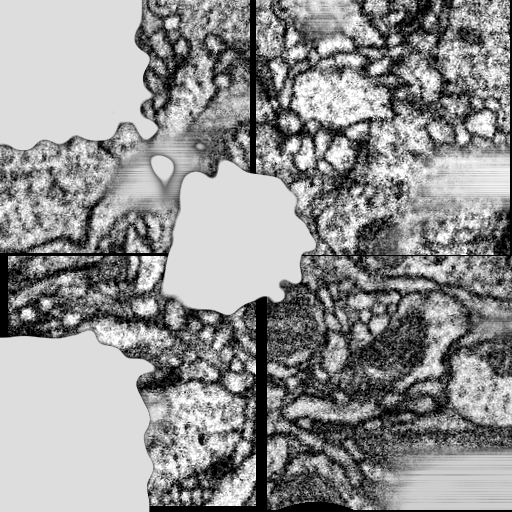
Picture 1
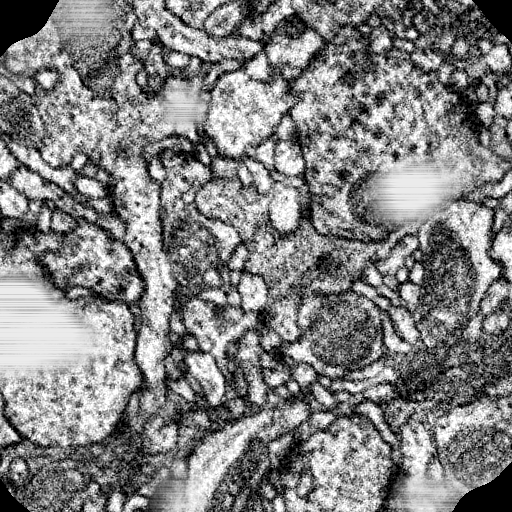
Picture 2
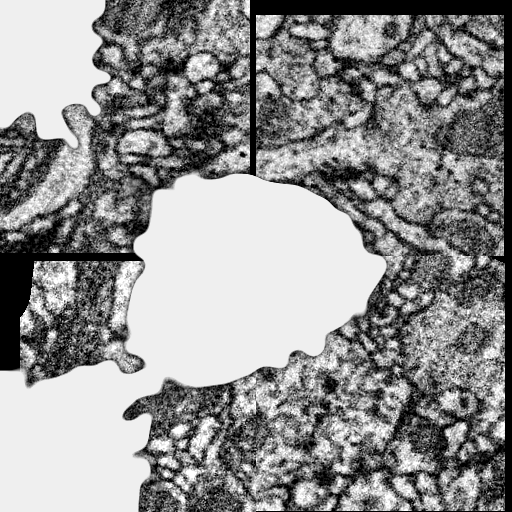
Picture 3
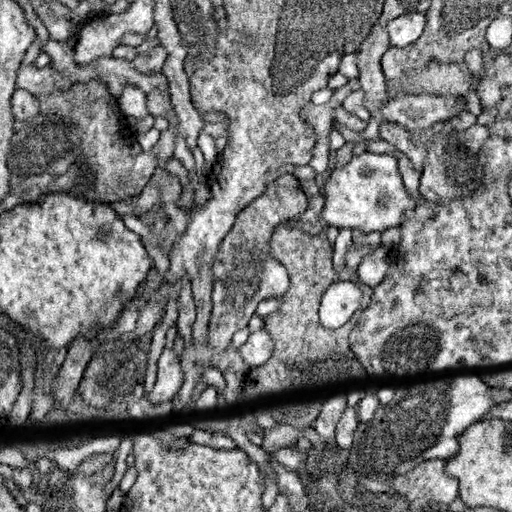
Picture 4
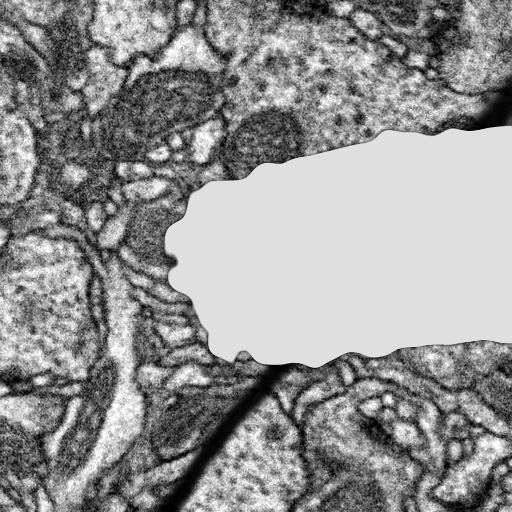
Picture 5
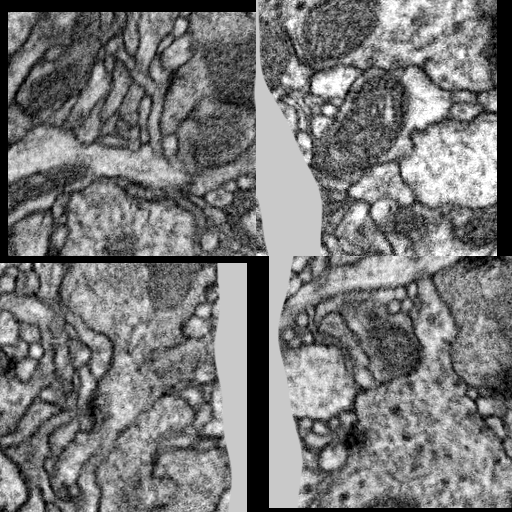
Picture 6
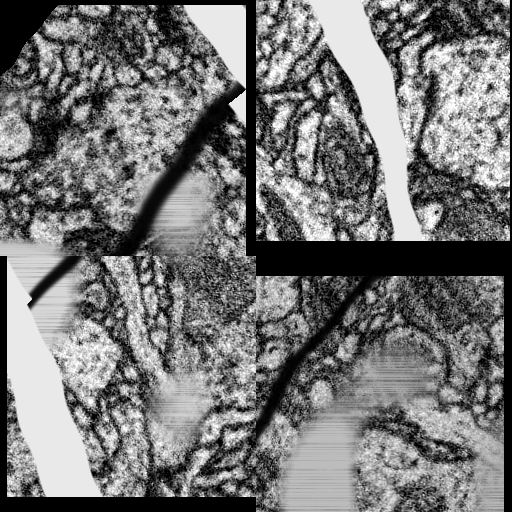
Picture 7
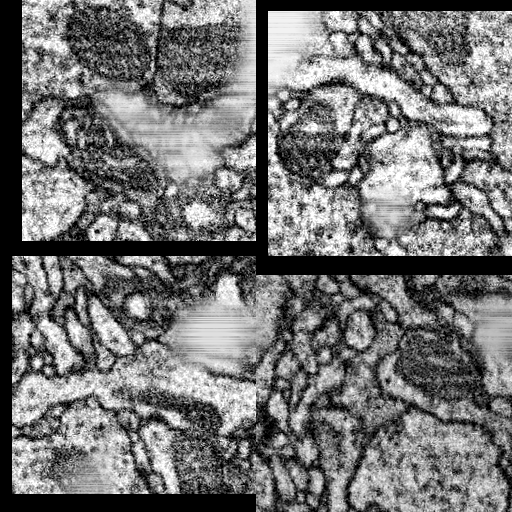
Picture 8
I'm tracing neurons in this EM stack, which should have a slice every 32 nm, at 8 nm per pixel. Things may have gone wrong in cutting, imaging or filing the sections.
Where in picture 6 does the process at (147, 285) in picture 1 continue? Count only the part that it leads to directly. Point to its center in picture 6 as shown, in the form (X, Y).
(97, 86)

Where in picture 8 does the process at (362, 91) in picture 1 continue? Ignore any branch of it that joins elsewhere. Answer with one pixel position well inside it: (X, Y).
(405, 170)

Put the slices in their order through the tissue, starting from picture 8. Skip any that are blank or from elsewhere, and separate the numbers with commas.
8, 7, 6, 5, 4, 3, 2, 1

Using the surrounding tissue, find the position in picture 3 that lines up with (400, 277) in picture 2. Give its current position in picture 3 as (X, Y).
(183, 446)

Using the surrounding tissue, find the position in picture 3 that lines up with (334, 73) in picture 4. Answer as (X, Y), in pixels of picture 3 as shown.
(473, 90)

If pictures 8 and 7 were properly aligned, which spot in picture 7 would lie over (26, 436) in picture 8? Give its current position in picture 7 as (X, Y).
(415, 445)

